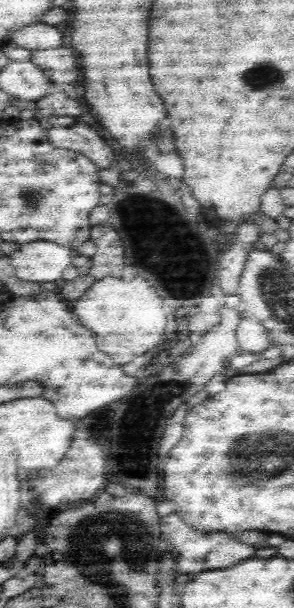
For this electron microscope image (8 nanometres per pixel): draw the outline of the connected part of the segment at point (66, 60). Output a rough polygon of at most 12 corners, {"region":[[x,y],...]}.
{"region":[[36,50],[31,62],[52,83],[78,80],[72,50]]}

